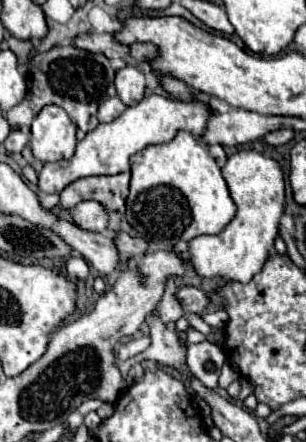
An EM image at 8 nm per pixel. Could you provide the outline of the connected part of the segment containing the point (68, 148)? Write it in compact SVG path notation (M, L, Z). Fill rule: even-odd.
M44 106L32 122L30 148L42 162L70 160L76 148L76 124L60 106Z

